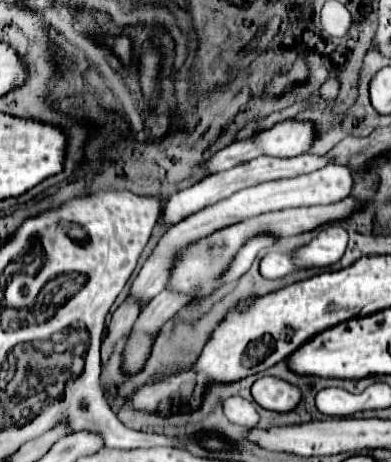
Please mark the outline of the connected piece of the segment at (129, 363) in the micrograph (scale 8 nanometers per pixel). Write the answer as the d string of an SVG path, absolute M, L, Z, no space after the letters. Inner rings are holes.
M163 290L141 310L121 356L121 370L125 376L135 376L143 370L157 332L169 318L173 318L183 308L185 300L187 298L183 294Z

